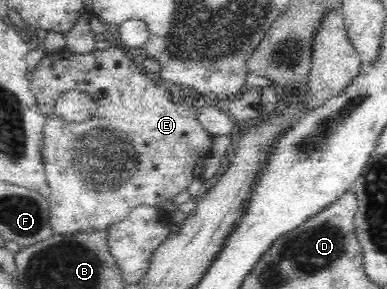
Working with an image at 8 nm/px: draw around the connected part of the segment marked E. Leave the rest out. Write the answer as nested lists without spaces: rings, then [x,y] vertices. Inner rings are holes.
[[[109,48],[85,56],[66,50],[46,54],[29,78],[37,110],[43,115],[39,131],[40,161],[50,187],[48,202],[54,233],[108,229],[140,205],[155,207],[161,201],[175,197],[205,169],[206,160],[211,156],[212,137],[198,121],[200,108],[175,103],[169,86],[149,78],[140,62],[131,59],[125,51]],[[69,89],[89,92],[98,101],[99,111],[92,120],[67,123],[51,113],[53,99]]]

